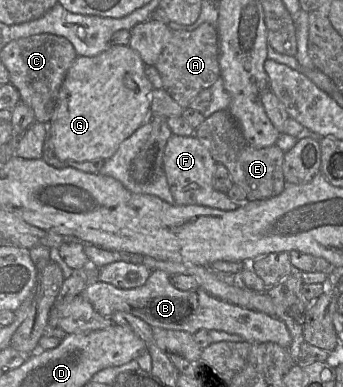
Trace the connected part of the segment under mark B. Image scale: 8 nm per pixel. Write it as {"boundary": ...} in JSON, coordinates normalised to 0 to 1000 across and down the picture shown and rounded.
{"boundary":[[[452,698],[417,739],[394,747],[347,747],[280,724],[257,734],[236,762],[303,819],[324,822],[338,806],[370,806],[414,824],[446,850],[539,855],[560,866],[580,853],[633,853],[697,866],[726,889],[796,884],[828,899],[845,894],[845,860],[831,835],[810,822],[650,780],[586,747],[525,752],[499,734],[496,721],[499,713],[484,703]]]}

